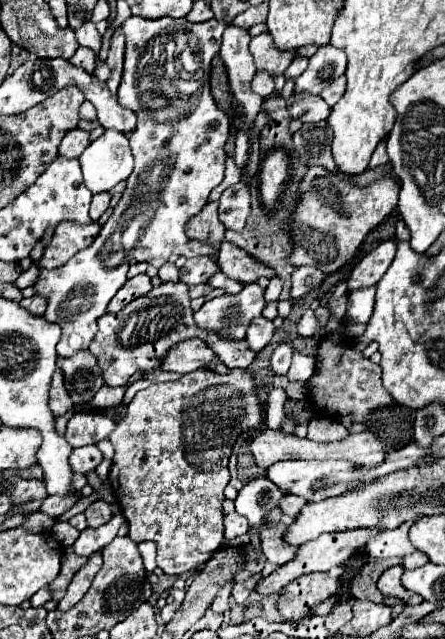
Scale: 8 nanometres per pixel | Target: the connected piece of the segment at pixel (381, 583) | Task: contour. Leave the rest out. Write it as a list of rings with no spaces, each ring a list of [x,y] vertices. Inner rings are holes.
[[[391,567],[391,569],[387,569],[381,577],[379,577],[379,581],[377,581],[377,587],[379,587],[379,591],[383,593],[383,595],[391,595],[391,597],[399,597],[403,603],[407,603],[407,605],[417,605],[417,603],[421,603],[423,599],[417,595],[417,593],[411,593],[411,591],[407,591],[403,585],[401,585],[401,575],[403,575],[403,567]]]

